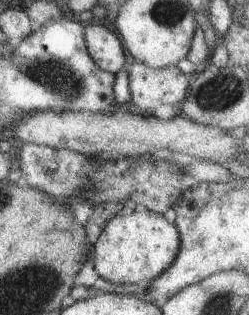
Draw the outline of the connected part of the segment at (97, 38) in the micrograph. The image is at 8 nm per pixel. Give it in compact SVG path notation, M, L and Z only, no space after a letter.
M88 23L84 39L91 58L101 70L115 74L126 64L122 40L110 26Z

